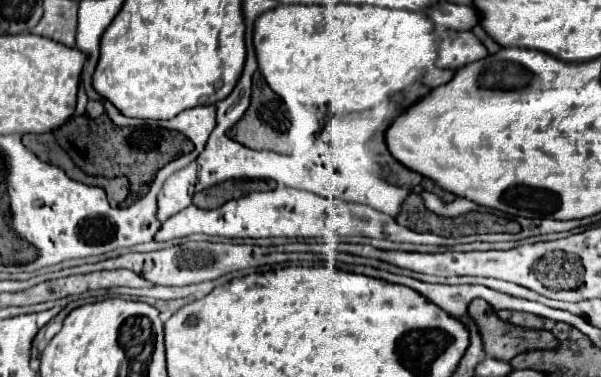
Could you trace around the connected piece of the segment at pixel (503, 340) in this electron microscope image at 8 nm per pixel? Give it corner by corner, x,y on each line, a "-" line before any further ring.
474,299
468,307
470,317
478,323
484,351
490,357
498,357
500,361
512,361
516,353
528,349
552,349
554,337
546,331
532,331
524,327
516,327
512,323
502,321
496,311
484,301

